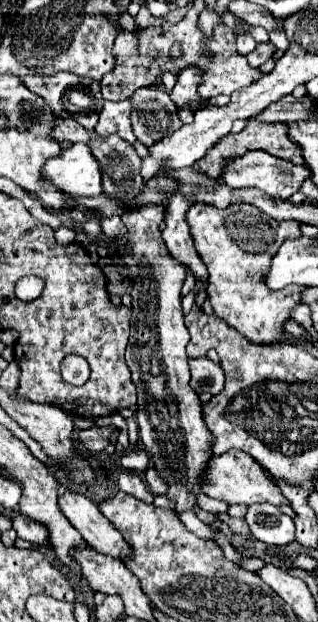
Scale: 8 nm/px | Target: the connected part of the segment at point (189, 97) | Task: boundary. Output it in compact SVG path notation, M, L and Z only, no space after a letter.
M188 65L176 73L176 85L168 91L170 99L178 107L190 107L190 103L198 101L200 105L206 103L204 97L198 97L198 85L202 83L202 69Z

